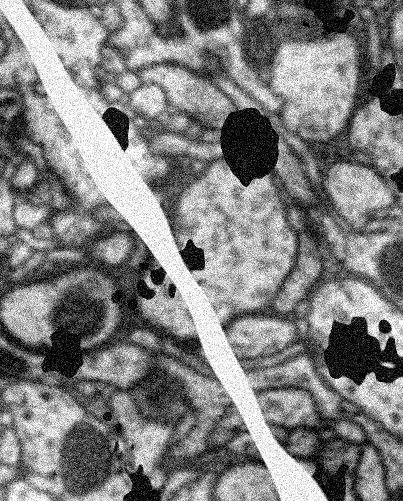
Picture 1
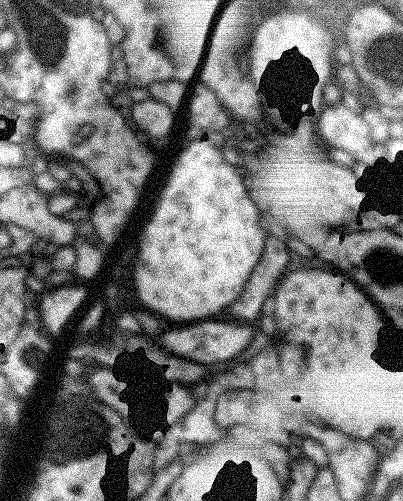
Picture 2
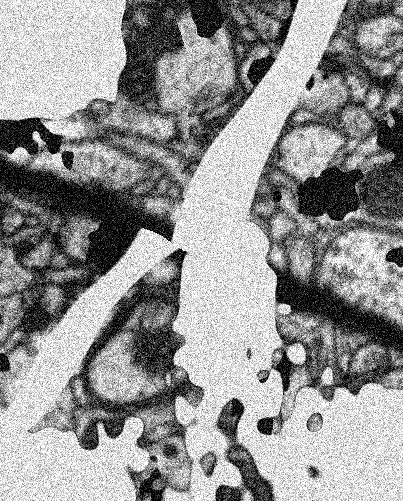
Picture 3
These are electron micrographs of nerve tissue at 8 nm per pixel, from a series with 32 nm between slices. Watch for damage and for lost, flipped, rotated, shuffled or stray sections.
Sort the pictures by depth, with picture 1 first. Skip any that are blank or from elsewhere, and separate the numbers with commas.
1, 3, 2

